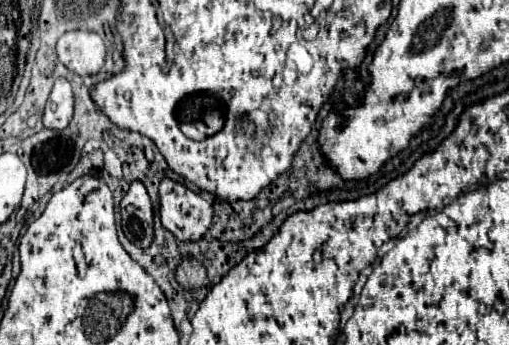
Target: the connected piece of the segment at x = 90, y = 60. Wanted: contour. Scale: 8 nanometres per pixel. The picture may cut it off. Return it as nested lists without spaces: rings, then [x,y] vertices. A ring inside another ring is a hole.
[[[67,32],[57,42],[59,60],[79,76],[91,76],[105,62],[105,44],[95,32]]]

